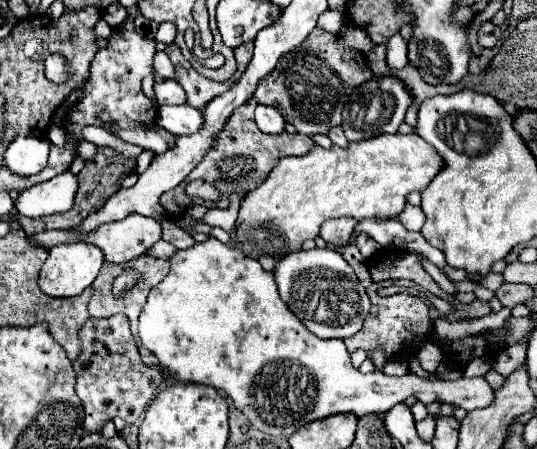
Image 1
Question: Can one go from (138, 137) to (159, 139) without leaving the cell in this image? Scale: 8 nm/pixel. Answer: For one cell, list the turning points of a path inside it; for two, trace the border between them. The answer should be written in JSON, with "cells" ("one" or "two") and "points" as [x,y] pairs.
{"cells":"one","points":[[140,139]]}

